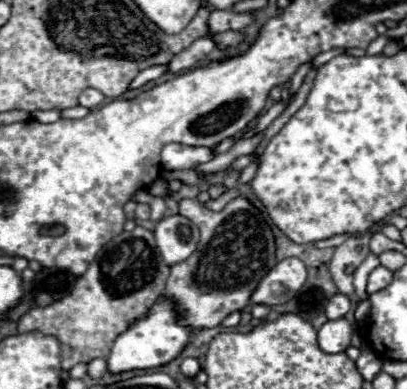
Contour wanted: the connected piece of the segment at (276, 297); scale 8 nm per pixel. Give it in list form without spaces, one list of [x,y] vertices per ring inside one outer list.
[[[283,259],[279,261],[257,285],[251,295],[251,303],[261,305],[281,305],[293,299],[299,287],[307,279],[307,269],[301,259]]]

